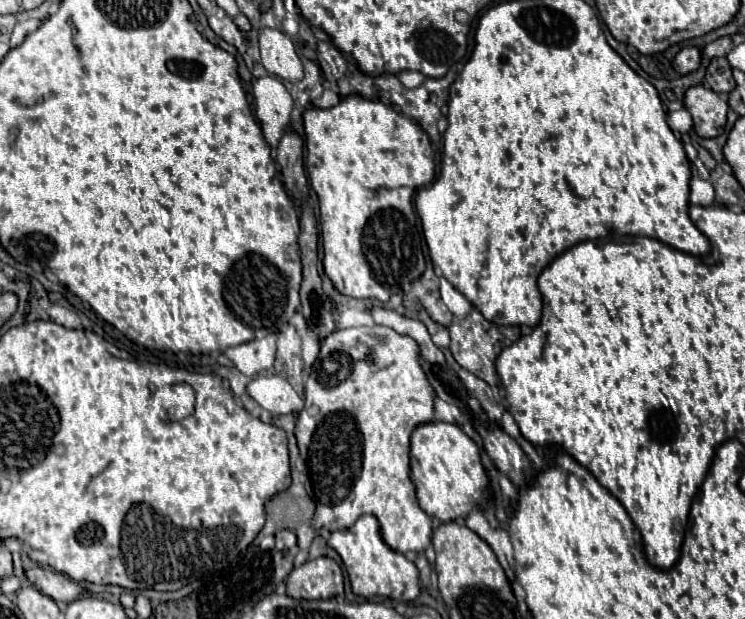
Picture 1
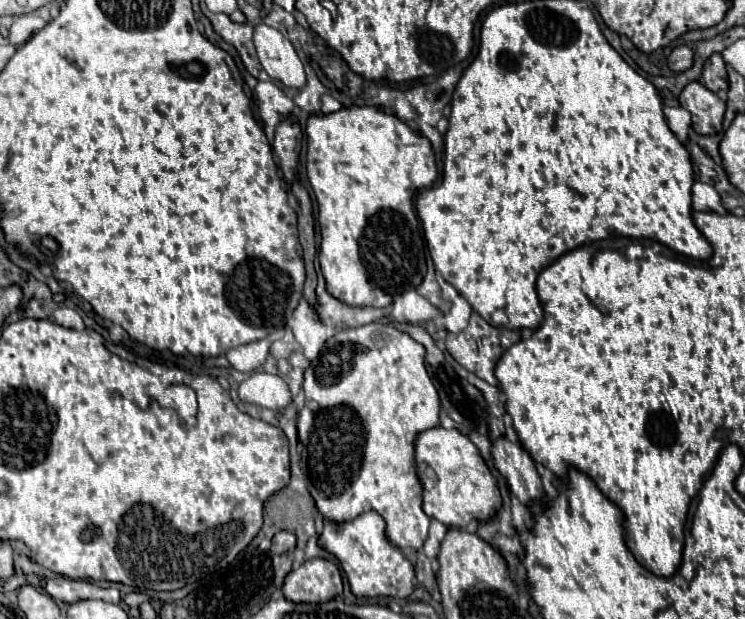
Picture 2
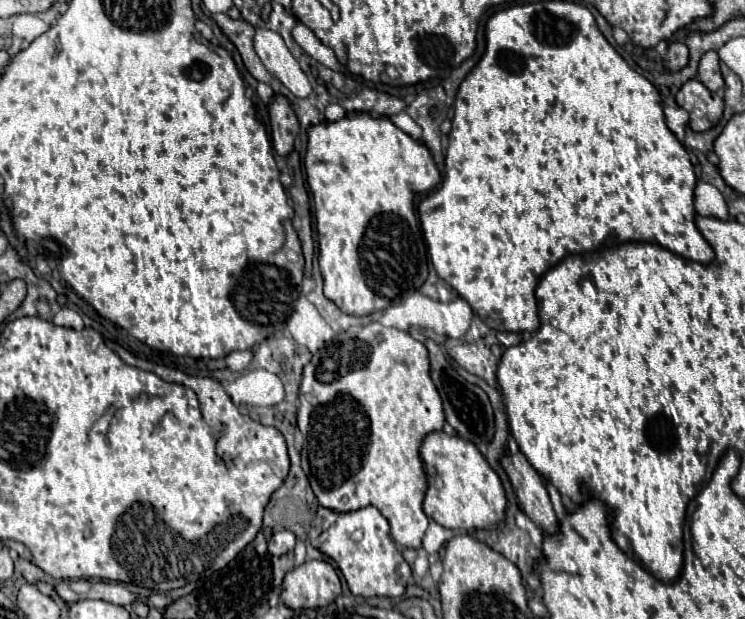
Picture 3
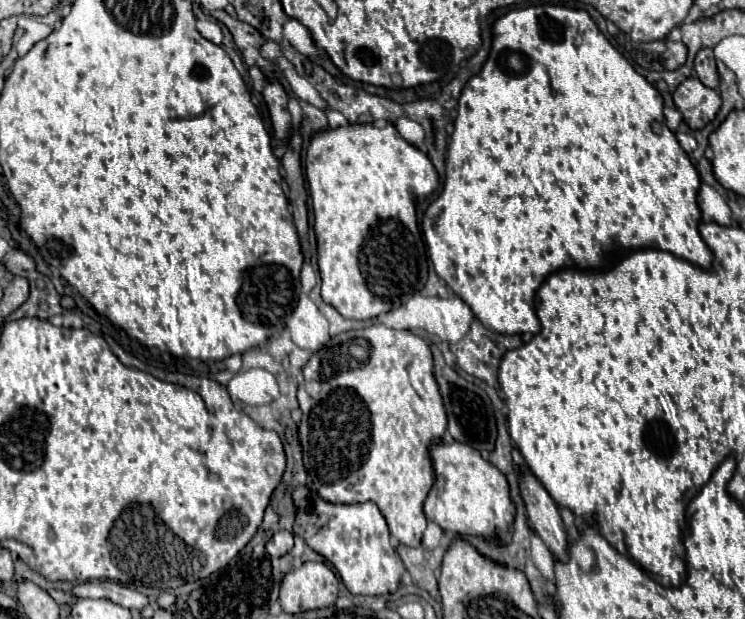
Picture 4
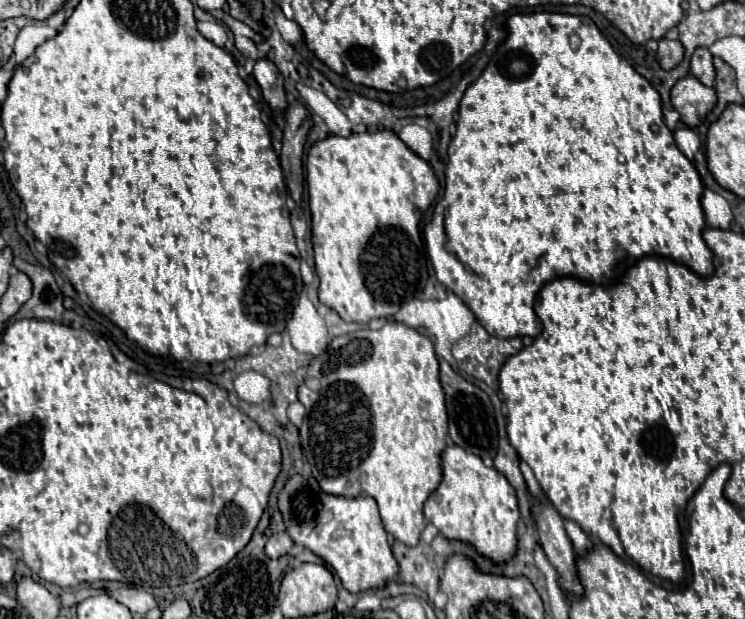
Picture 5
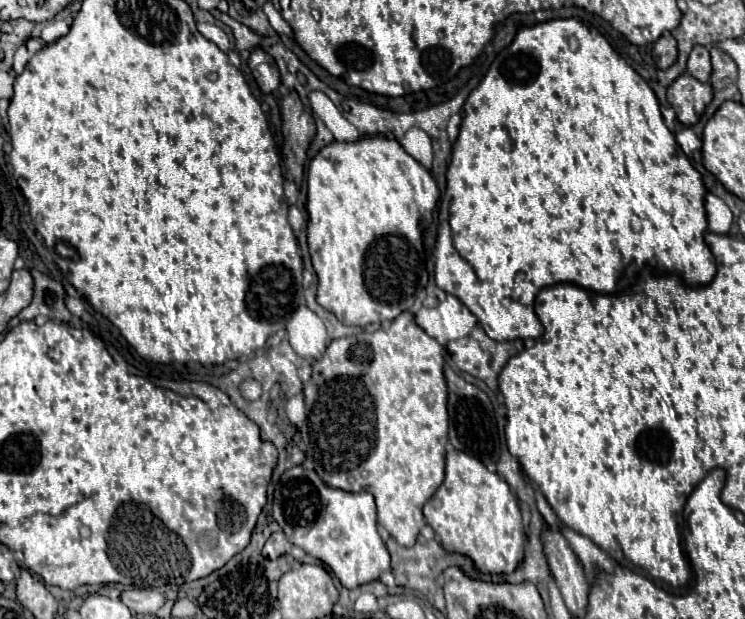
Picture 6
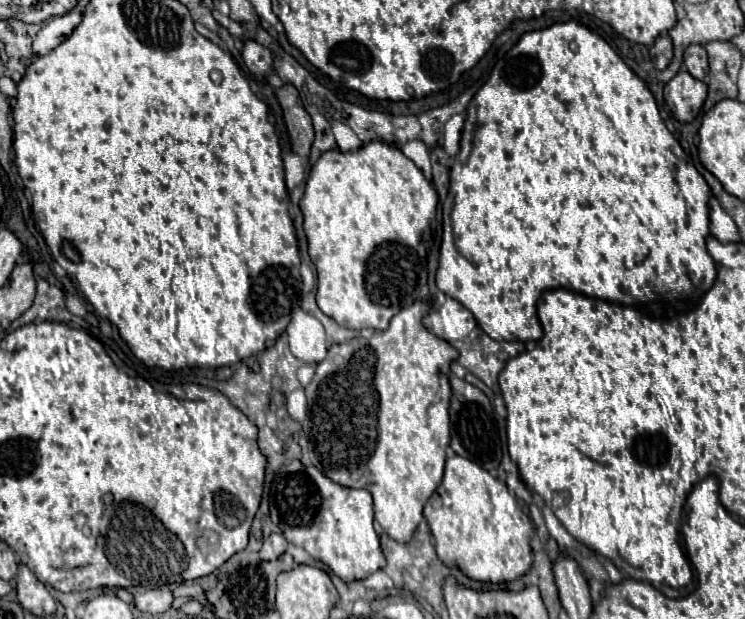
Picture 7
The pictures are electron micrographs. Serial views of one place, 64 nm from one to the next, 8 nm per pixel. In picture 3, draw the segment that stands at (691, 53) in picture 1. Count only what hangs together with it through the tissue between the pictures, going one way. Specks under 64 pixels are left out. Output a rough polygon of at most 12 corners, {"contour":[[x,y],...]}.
{"contour":[[670,42],[666,68],[680,70],[688,64],[684,42]]}

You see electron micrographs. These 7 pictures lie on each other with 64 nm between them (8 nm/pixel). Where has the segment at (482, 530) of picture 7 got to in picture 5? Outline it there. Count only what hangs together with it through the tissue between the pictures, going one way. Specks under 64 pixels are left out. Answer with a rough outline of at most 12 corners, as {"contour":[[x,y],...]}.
{"contour":[[450,446],[426,520],[494,564],[516,554],[514,488]]}

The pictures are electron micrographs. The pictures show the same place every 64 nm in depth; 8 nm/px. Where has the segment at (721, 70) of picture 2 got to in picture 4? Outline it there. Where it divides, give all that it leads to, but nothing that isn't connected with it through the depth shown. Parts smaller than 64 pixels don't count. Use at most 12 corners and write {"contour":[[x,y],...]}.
{"contour":[[702,48],[694,58],[698,80],[716,88],[718,72],[710,48]]}

